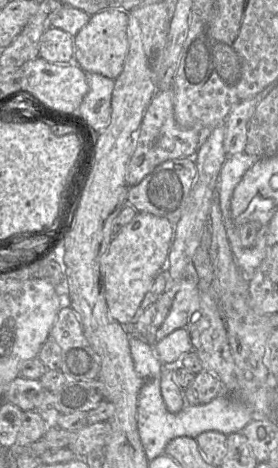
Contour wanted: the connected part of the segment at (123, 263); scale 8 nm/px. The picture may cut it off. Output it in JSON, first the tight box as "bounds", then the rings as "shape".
{"bounds":[100,212,174,326],"shape":[[[146,212],[136,216],[114,236],[107,251],[100,259],[100,271],[105,288],[105,299],[111,317],[123,326],[131,321],[140,307],[144,296],[151,288],[158,273],[164,270],[174,234],[174,224],[169,219]]]}

